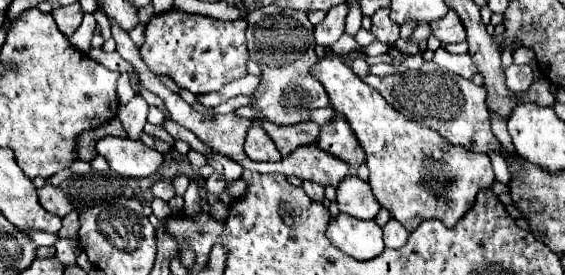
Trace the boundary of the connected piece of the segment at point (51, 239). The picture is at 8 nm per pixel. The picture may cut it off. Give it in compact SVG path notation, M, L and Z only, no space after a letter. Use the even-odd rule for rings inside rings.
M22 230L22 232L26 232L36 246L54 246L54 242L58 240L58 236L46 234L46 232L30 232L30 230Z

